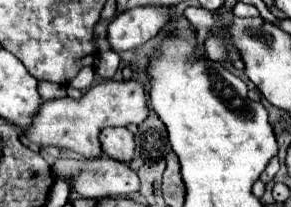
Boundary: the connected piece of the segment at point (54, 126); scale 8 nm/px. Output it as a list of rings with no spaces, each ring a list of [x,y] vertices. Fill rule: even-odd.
[[[107,81],[93,85],[79,101],[71,97],[45,101],[43,109],[35,115],[31,129],[25,133],[31,141],[41,145],[55,145],[61,149],[71,149],[85,159],[103,157],[99,145],[99,133],[105,127],[127,127],[141,125],[149,115],[145,87],[139,81]]]

